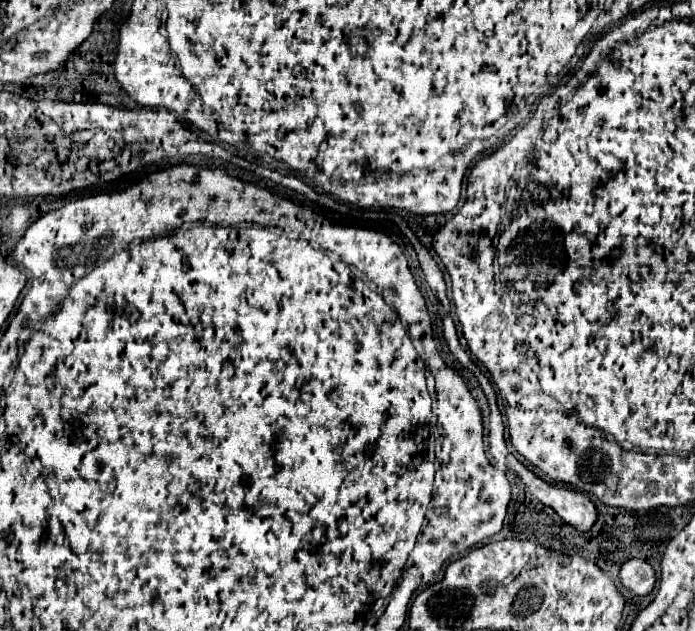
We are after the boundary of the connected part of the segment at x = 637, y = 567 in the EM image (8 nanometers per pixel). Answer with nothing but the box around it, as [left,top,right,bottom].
[619,558,655,596]

